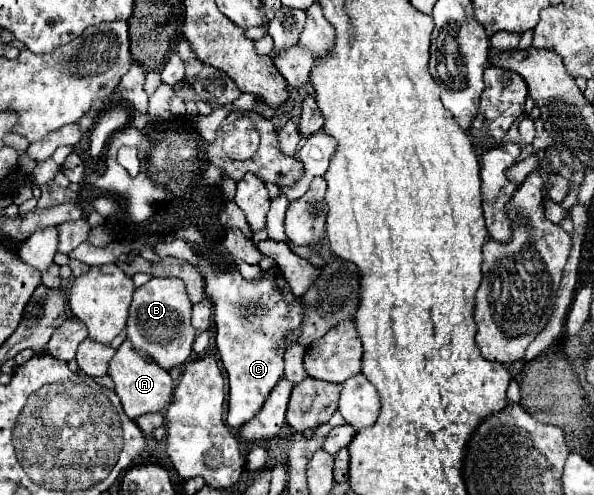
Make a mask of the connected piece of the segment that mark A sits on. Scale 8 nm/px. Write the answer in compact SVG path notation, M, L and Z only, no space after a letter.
M124 340L122 346L112 356L108 366L108 376L114 380L114 392L120 398L122 408L130 420L148 412L164 410L174 392L174 380L170 378L170 374L150 358L144 358L138 350L134 350L130 340Z

